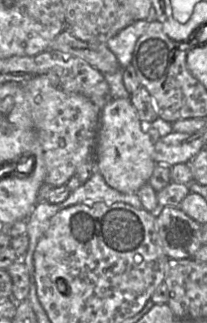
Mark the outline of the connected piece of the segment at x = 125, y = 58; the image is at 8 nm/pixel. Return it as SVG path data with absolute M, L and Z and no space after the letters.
M136 20L106 43L116 56L121 69L131 65L136 42L146 31L148 24L149 20Z

